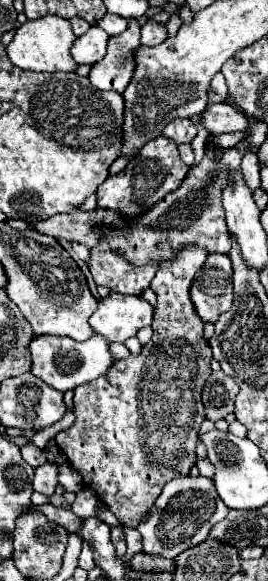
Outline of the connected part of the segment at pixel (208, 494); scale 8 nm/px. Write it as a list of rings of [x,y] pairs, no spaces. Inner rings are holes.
[[[178,476],[170,480],[158,500],[152,506],[152,514],[138,524],[138,532],[142,534],[144,552],[160,554],[166,558],[176,558],[180,552],[204,542],[208,538],[208,530],[220,522],[230,508],[220,500],[216,502],[216,488],[206,476]]]

